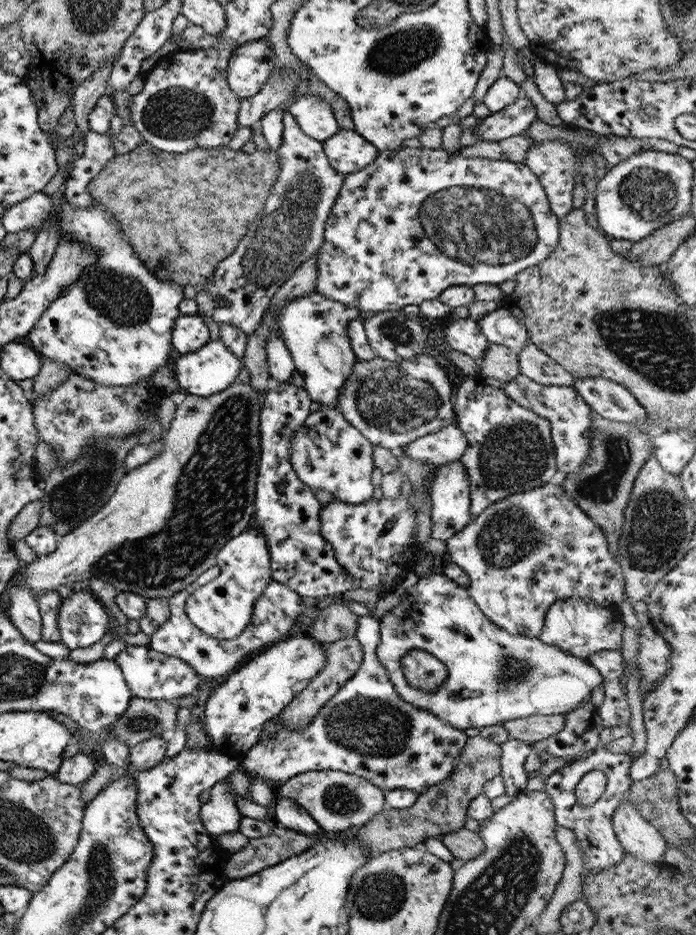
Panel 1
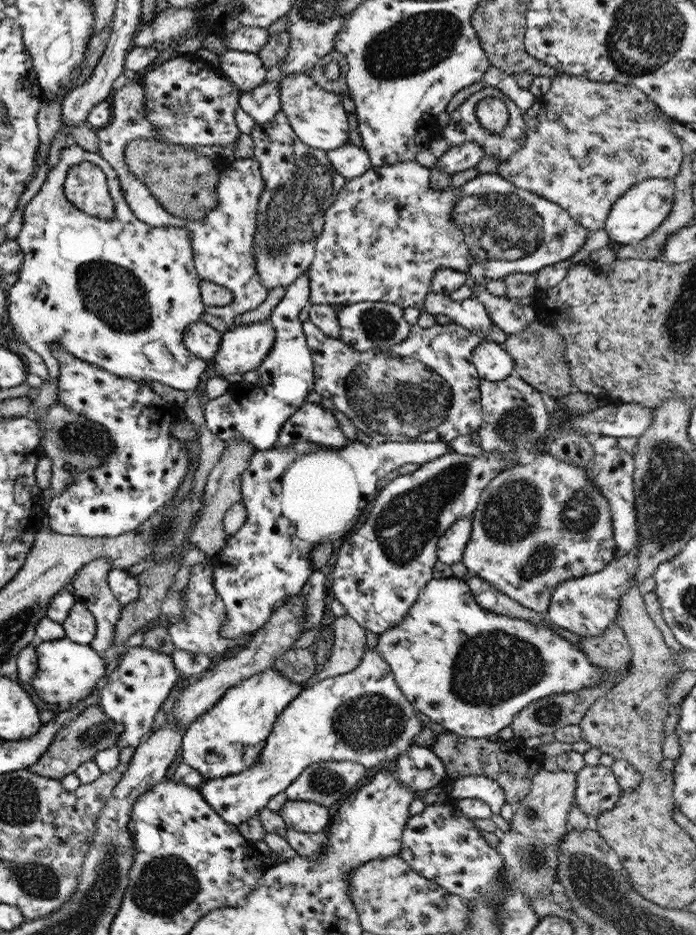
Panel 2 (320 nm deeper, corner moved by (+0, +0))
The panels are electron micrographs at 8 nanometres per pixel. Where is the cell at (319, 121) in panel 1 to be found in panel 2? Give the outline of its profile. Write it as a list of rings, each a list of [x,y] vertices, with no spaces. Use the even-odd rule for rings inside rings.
[[[295,73],[279,78],[278,97],[280,112],[288,121],[297,139],[311,149],[331,151],[347,144],[348,122],[336,93],[319,88],[305,73]]]

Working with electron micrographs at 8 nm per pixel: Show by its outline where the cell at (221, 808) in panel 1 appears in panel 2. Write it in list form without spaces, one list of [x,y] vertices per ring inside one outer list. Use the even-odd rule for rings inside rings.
[[[375,649],[365,650],[361,661],[353,671],[303,686],[301,692],[283,707],[275,719],[259,756],[251,766],[237,774],[206,779],[201,784],[199,792],[215,814],[225,822],[237,826],[255,817],[272,796],[283,792],[305,766],[314,762],[353,761],[366,769],[374,770],[393,767],[399,754],[407,750],[407,747],[415,745],[415,734],[419,734],[423,729],[423,724],[415,717],[413,709],[414,706],[395,684],[389,666],[377,655]]]

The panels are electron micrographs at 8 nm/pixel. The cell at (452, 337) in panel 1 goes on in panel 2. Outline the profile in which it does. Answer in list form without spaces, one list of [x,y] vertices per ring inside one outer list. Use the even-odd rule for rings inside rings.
[[[485,340],[472,350],[471,360],[480,379],[497,382],[513,372],[513,359],[505,349]]]

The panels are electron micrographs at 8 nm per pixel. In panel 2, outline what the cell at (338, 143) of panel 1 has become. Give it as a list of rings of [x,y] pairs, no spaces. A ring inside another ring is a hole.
[[[348,143],[327,151],[326,158],[332,170],[346,181],[359,177],[372,167],[367,152],[361,147]]]

